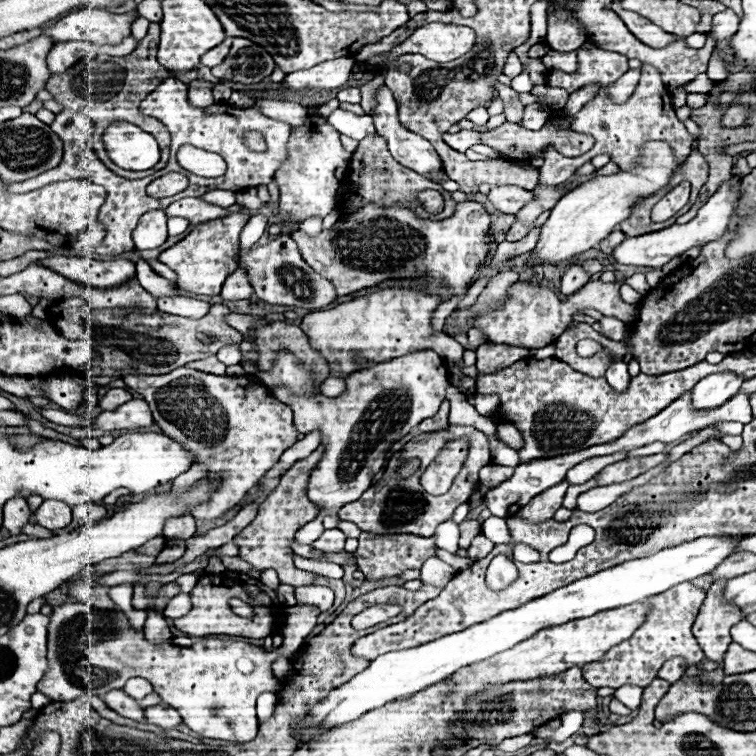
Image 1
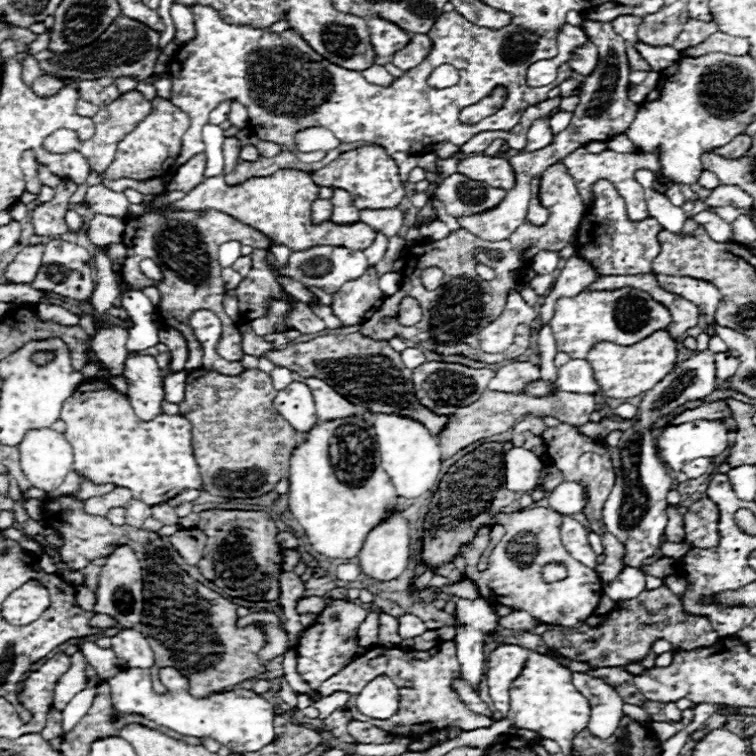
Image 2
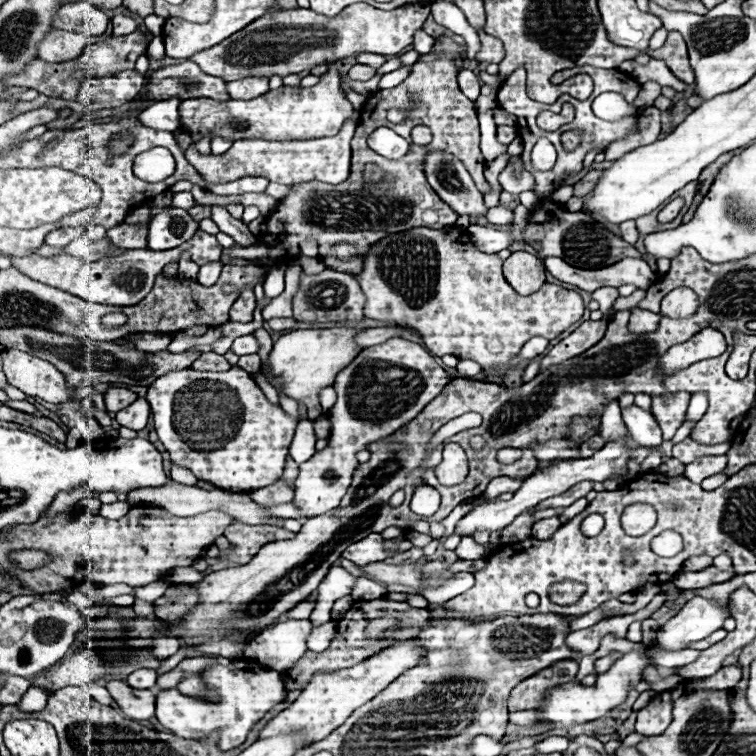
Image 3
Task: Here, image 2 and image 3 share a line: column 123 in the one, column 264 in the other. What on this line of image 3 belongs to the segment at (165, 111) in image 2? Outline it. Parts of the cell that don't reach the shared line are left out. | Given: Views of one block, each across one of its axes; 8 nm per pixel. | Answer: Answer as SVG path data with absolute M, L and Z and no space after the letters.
M358 112L348 118L340 132L330 138L314 138L314 140L294 140L294 142L270 142L270 140L236 140L230 150L220 156L200 154L196 150L196 142L204 136L200 132L192 132L192 144L186 150L188 162L206 176L206 182L232 182L244 176L262 176L270 182L294 186L302 182L328 182L340 184L350 176L350 140L358 126Z

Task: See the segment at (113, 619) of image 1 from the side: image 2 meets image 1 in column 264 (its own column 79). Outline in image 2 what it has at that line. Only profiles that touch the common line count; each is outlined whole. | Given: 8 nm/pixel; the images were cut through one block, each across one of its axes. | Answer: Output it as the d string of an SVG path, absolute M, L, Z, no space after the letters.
M76 652L72 654L70 670L56 684L52 706L58 710L64 710L64 706L84 688L86 688L86 660L80 652Z

